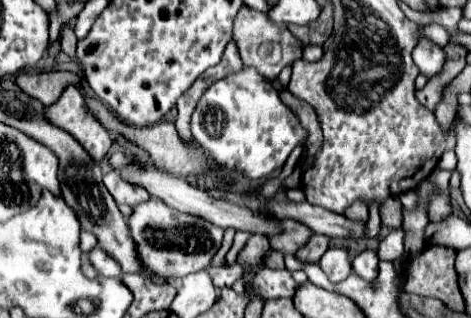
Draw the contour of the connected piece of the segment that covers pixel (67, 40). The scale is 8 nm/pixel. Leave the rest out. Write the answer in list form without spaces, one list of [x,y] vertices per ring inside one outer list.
[[[64,24],[61,28],[61,40],[60,45],[62,51],[64,51],[71,59],[76,62],[81,70],[83,70],[83,66],[79,63],[76,58],[76,45],[78,39],[76,38],[72,29],[69,28],[68,24]]]

